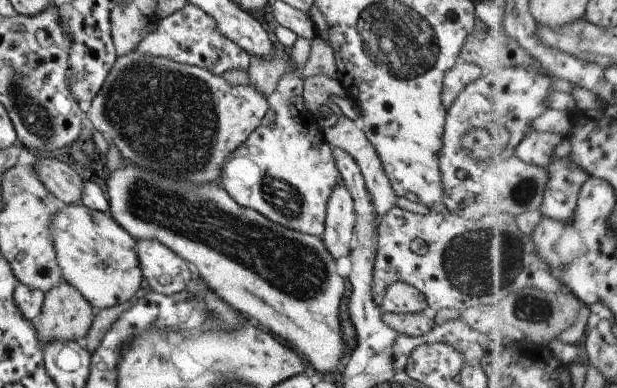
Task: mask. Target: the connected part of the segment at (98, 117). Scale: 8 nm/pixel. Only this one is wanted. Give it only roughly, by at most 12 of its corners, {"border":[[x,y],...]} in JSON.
{"border":[[136,50],[85,107],[124,163],[218,184],[252,85]]}

